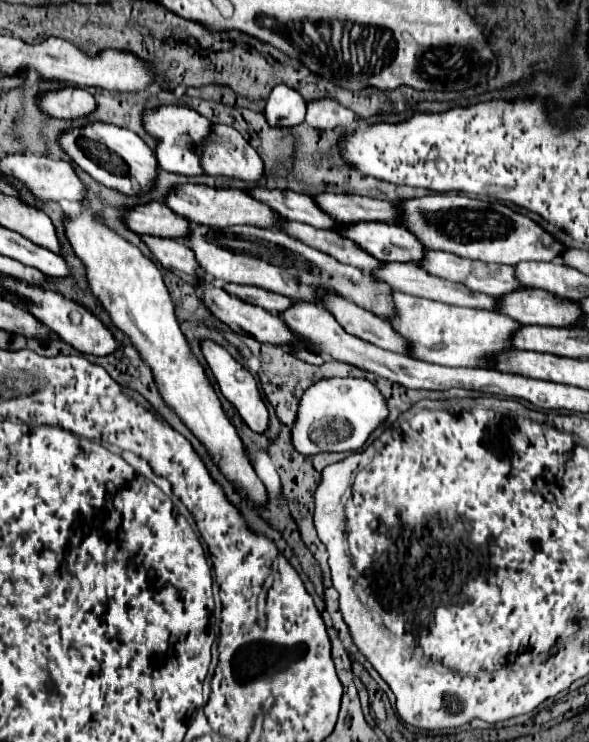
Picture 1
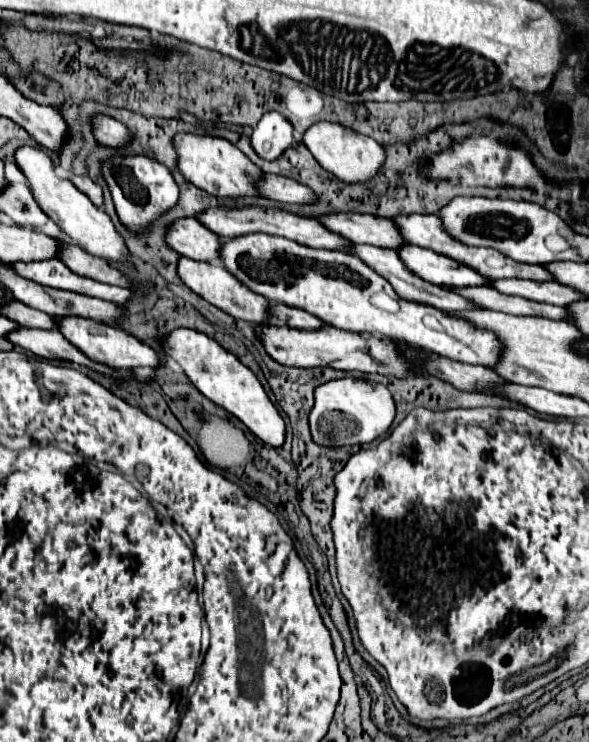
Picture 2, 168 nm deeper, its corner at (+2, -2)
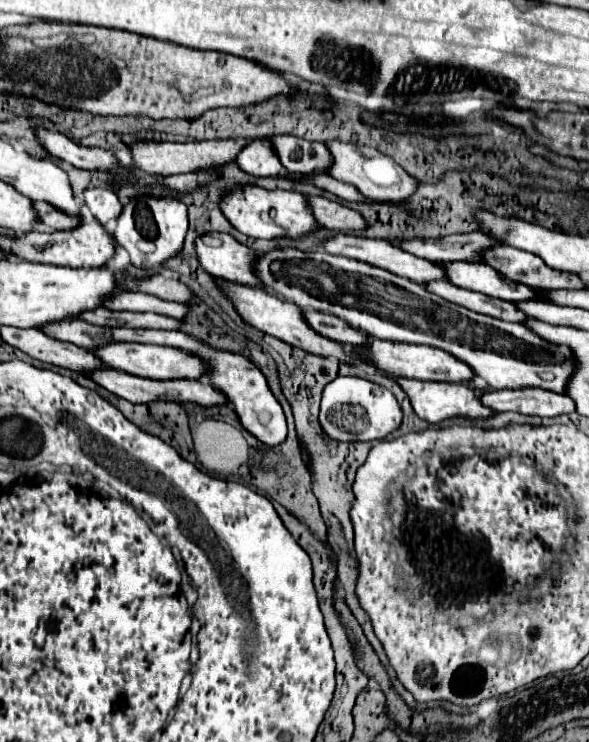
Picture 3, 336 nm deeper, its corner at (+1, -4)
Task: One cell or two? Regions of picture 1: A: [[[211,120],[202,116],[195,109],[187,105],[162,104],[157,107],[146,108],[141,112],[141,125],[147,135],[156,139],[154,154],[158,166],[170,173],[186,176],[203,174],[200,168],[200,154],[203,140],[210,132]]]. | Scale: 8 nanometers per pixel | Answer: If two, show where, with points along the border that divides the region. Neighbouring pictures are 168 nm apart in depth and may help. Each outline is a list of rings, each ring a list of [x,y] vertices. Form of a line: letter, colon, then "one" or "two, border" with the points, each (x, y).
A: one

